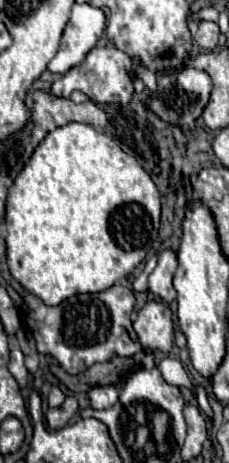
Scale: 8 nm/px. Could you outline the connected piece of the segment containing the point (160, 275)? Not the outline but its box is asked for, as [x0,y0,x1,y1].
[149,250,177,304]

